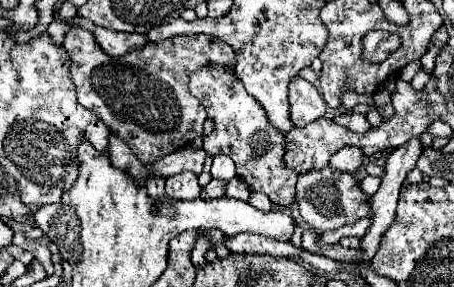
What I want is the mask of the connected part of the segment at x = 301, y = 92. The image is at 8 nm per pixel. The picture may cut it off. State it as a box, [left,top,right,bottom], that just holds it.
[288,76,328,128]

